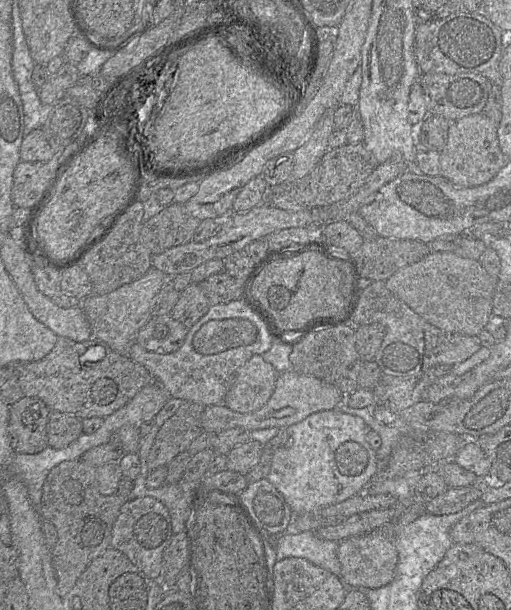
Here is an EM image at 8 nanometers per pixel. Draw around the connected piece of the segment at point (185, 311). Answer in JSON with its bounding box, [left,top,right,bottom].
[171,283,211,327]

